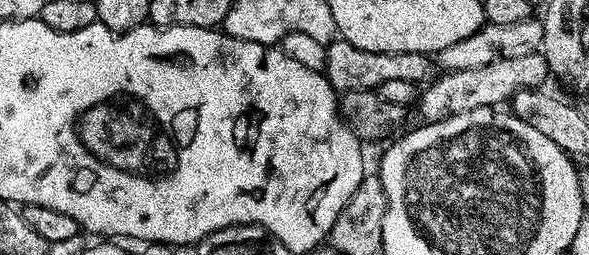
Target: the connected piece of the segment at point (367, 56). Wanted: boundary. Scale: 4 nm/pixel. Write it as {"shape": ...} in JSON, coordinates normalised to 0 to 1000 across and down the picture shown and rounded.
{"shape":[[[570,149],[553,176],[555,224],[548,235],[548,282],[555,318],[569,345],[570,365],[581,369],[593,353],[642,353],[647,322],[662,314],[701,322],[716,333],[740,294],[742,267],[733,224],[723,204],[635,204],[613,196],[593,161]]]}

